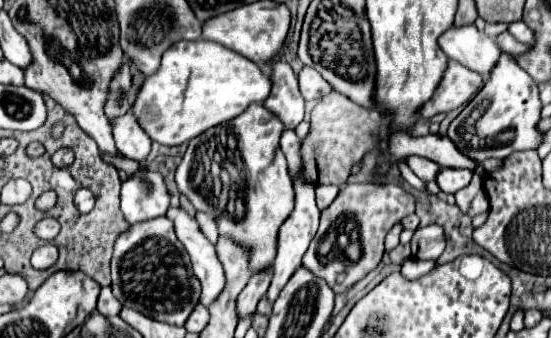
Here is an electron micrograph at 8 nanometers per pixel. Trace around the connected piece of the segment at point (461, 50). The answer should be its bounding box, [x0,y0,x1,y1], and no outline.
[438,24,500,76]

